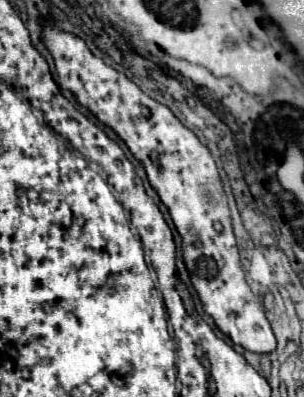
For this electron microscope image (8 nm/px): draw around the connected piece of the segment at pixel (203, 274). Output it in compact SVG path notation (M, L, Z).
M47 23L43 29L43 43L55 59L59 85L71 91L103 125L111 127L125 141L135 159L143 163L151 187L169 209L181 235L183 259L205 313L213 317L215 325L231 337L235 345L253 353L275 351L277 341L265 317L261 299L253 295L245 281L245 271L231 229L227 197L207 145L203 145L165 105L153 101L131 79L95 57L83 39Z

